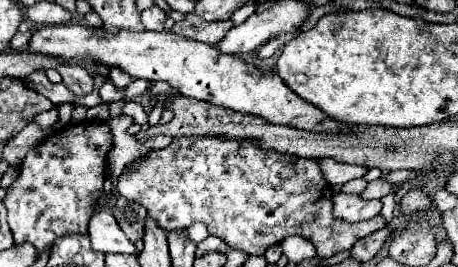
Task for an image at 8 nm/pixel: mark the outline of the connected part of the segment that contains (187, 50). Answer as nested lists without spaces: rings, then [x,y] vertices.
[[[60,23],[36,31],[30,37],[28,47],[32,53],[58,57],[62,61],[90,61],[106,67],[120,67],[134,79],[168,81],[182,95],[210,101],[212,105],[222,105],[234,111],[260,115],[270,123],[288,123],[292,127],[308,131],[338,131],[344,127],[344,123],[328,119],[314,105],[306,103],[296,93],[286,89],[276,71],[260,71],[240,57],[222,55],[212,45],[198,43],[194,39],[186,39],[168,31],[154,33],[120,29],[118,33],[110,33],[106,29],[94,29],[78,23]]]

